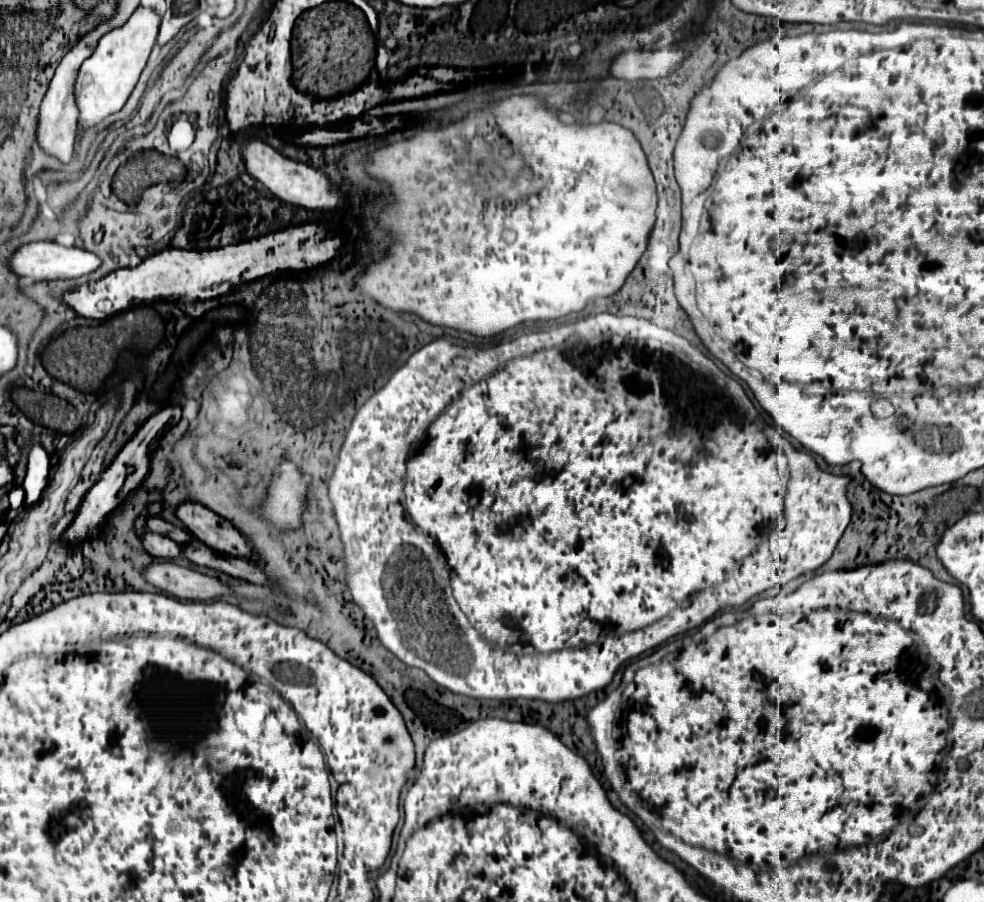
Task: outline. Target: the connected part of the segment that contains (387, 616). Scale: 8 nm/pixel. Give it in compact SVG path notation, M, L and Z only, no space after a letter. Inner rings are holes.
M589 299L587 305L579 311L575 319L570 320L566 325L562 325L562 321L559 320L535 321L528 327L528 334L523 333L515 341L501 343L493 347L459 347L459 345L449 343L447 339L431 341L429 345L425 345L417 353L413 353L403 367L393 370L391 379L387 379L387 383L375 395L369 397L369 401L357 411L357 415L351 423L351 429L349 429L349 433L341 445L337 467L335 467L335 471L329 479L329 485L327 485L327 495L329 495L329 501L333 505L333 517L339 525L339 535L341 535L341 543L343 543L343 561L345 561L345 581L347 581L347 587L353 595L353 601L363 609L365 617L373 621L379 641L391 653L395 653L409 667L423 669L437 685L453 691L453 693L467 695L473 699L519 699L519 697L525 697L525 699L541 699L541 701L549 701L549 703L559 703L559 701L583 697L583 695L597 691L597 689L605 689L611 683L619 665L623 665L625 661L661 645L663 641L667 641L673 635L684 634L699 627L701 623L711 619L719 609L739 607L739 605L747 603L751 597L755 597L755 595L759 595L771 587L785 585L791 579L799 577L801 573L815 571L821 565L825 565L829 561L829 557L833 555L833 549L837 547L839 539L843 537L847 523L851 523L853 509L851 509L851 501L847 497L847 477L823 471L810 454L794 448L789 441L785 441L785 437L769 435L773 441L773 447L771 447L763 429L759 425L755 425L755 421L747 415L745 407L731 397L731 393L727 389L729 377L719 367L713 367L713 371L711 371L711 369L695 363L691 359L691 355L687 355L687 351L685 351L685 347L693 347L687 339L679 337L677 333L673 333L669 329L657 327L645 319L625 317L625 315L607 313L607 311L591 313L593 305L595 304L590 305ZM401 465L405 465L403 509L401 509ZM565 647L567 647L567 655L539 655L539 653L561 651Z

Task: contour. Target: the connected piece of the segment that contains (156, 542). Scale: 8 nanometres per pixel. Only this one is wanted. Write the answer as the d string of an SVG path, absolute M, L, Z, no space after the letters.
M145 533L143 537L143 547L147 549L149 555L153 557L163 557L163 559L177 559L183 555L183 547L175 543L173 539L157 533Z

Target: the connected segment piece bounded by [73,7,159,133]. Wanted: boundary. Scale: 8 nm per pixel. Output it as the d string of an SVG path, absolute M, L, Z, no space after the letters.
M137 7L127 23L109 31L99 39L95 53L81 65L75 81L75 103L79 109L79 131L97 127L105 117L117 113L127 103L147 59L155 45L159 31L159 17L153 9Z

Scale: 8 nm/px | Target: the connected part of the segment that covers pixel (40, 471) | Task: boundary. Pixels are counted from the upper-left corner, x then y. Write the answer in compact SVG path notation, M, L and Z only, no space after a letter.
M35 445L29 453L27 475L25 475L25 481L23 481L25 505L37 503L41 499L47 483L49 483L49 457L47 457L43 447Z

